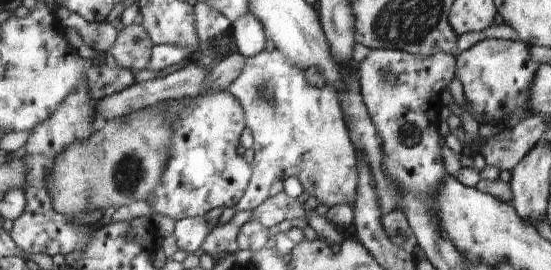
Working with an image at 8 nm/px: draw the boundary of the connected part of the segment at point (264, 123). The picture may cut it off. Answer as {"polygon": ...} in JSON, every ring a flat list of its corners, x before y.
{"polygon":[[265,49,257,55,247,57,247,64,243,68,244,76,235,80,227,88,241,105,247,115,247,125,253,134,254,165,255,172,251,183,248,184,246,194,235,204,235,213,251,211,259,206,264,199,269,198,269,189,276,180,284,181,289,176,297,176,303,190,309,196,314,196,319,204,324,206,350,205,353,206,358,196,358,152,354,150,351,138,348,138,346,125,342,118,342,106,338,104,338,96,332,85,324,85,322,88,313,87,306,82,304,73,306,69,293,65,279,50,267,52]]}

